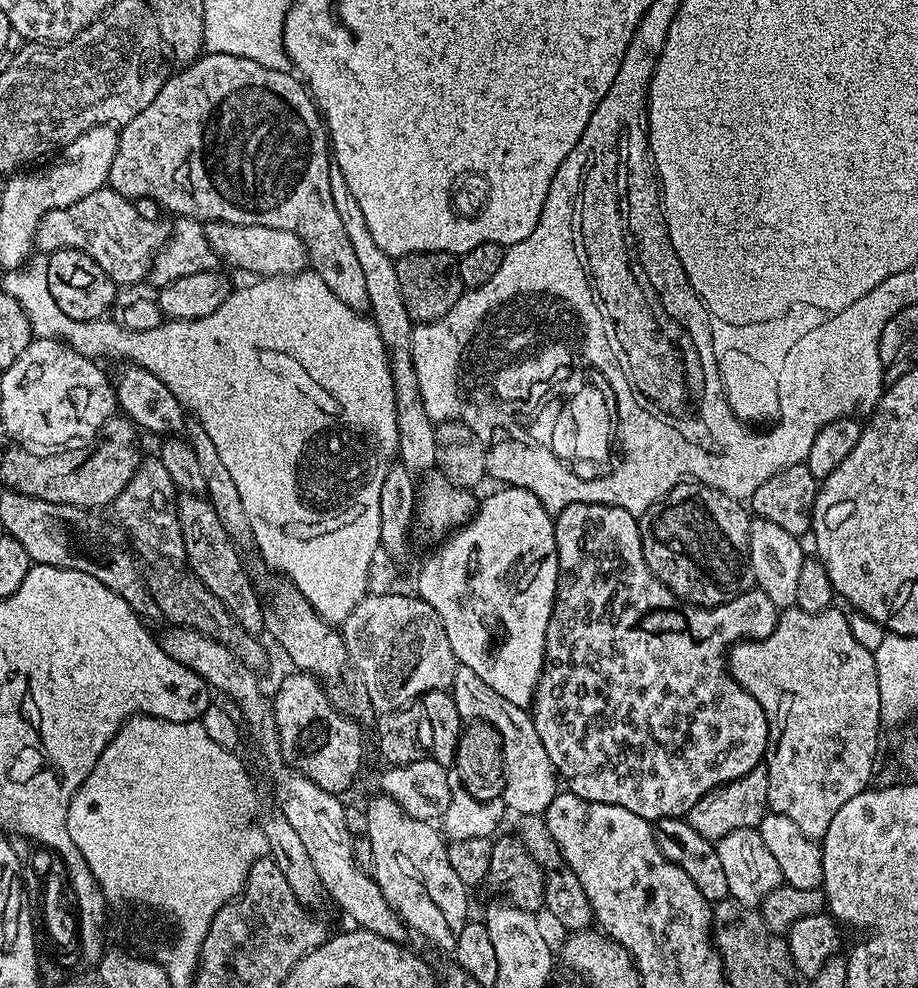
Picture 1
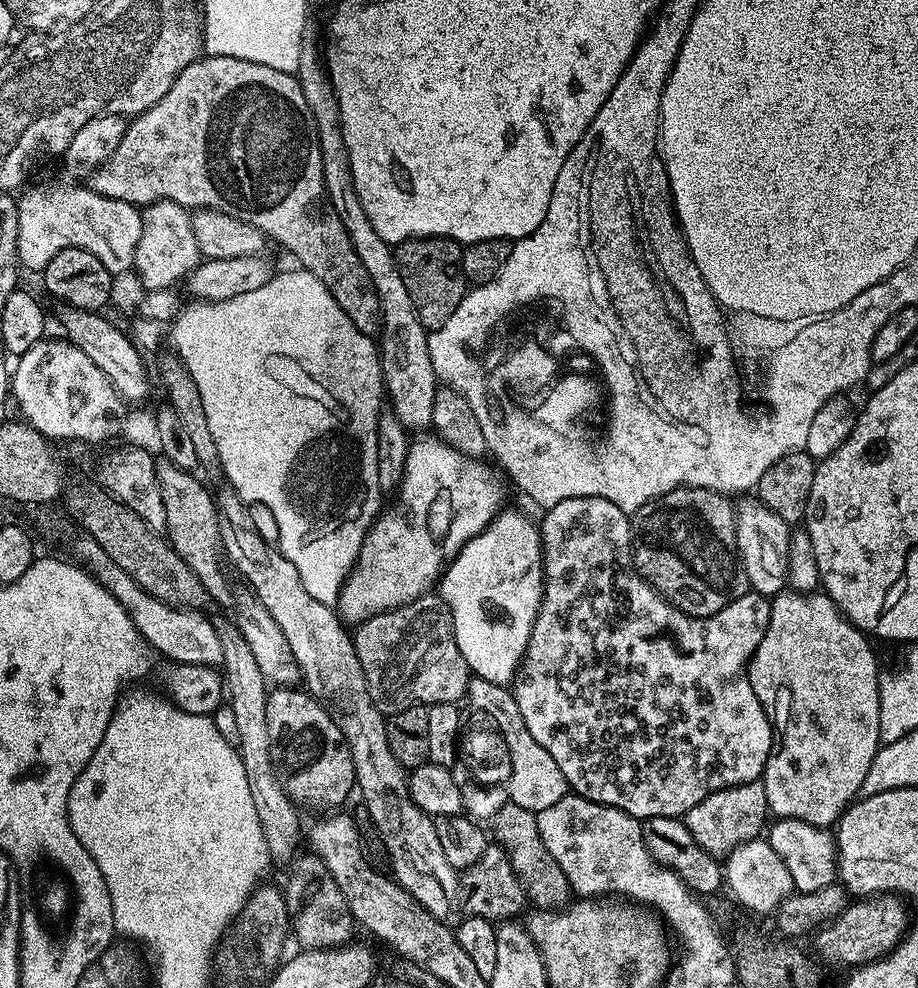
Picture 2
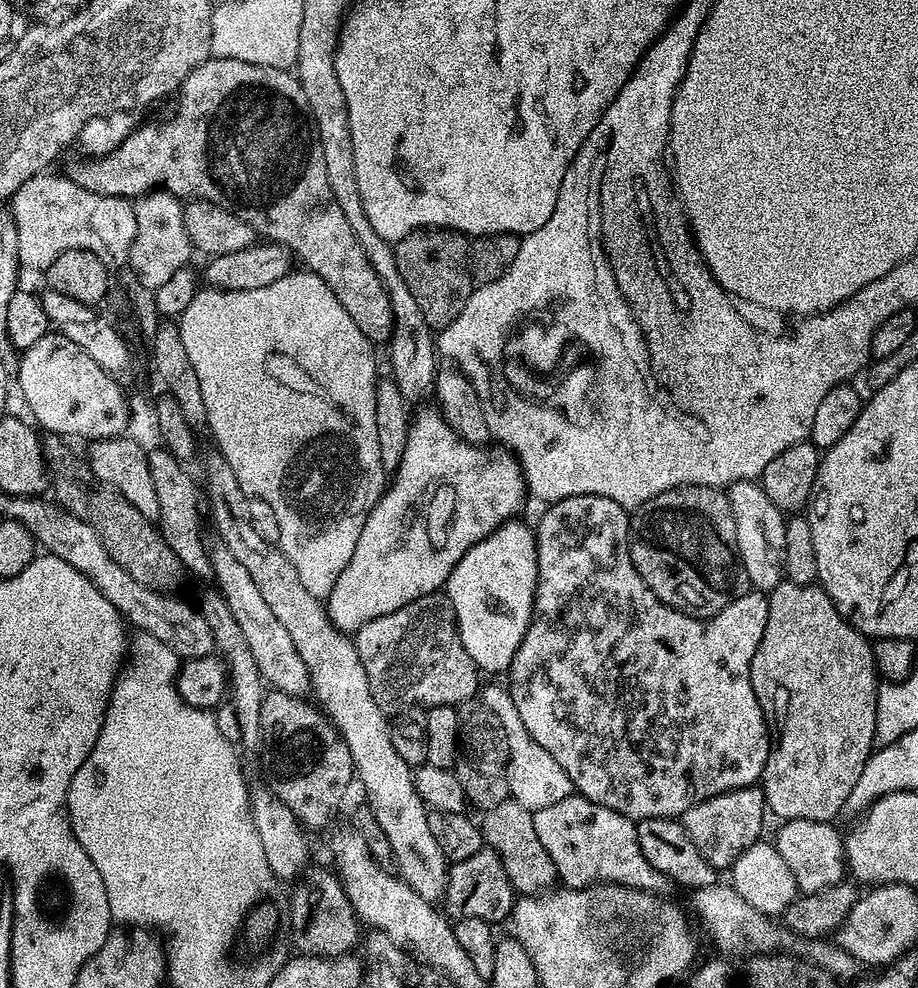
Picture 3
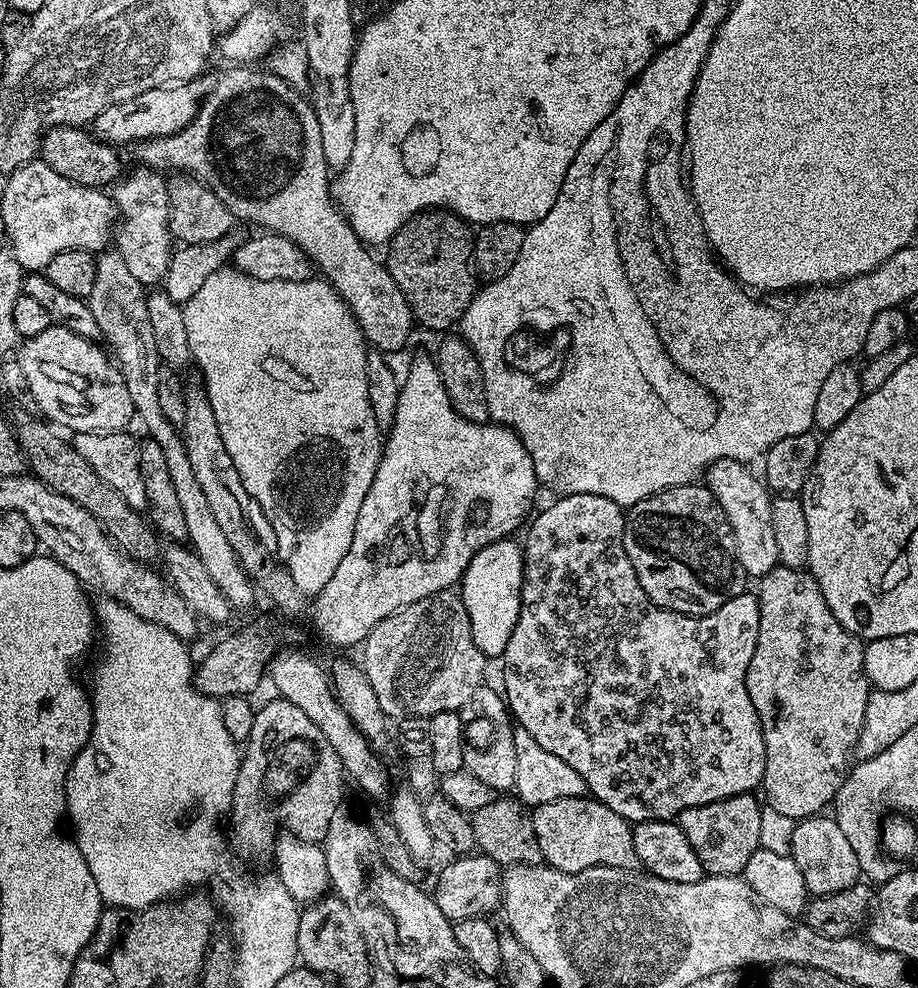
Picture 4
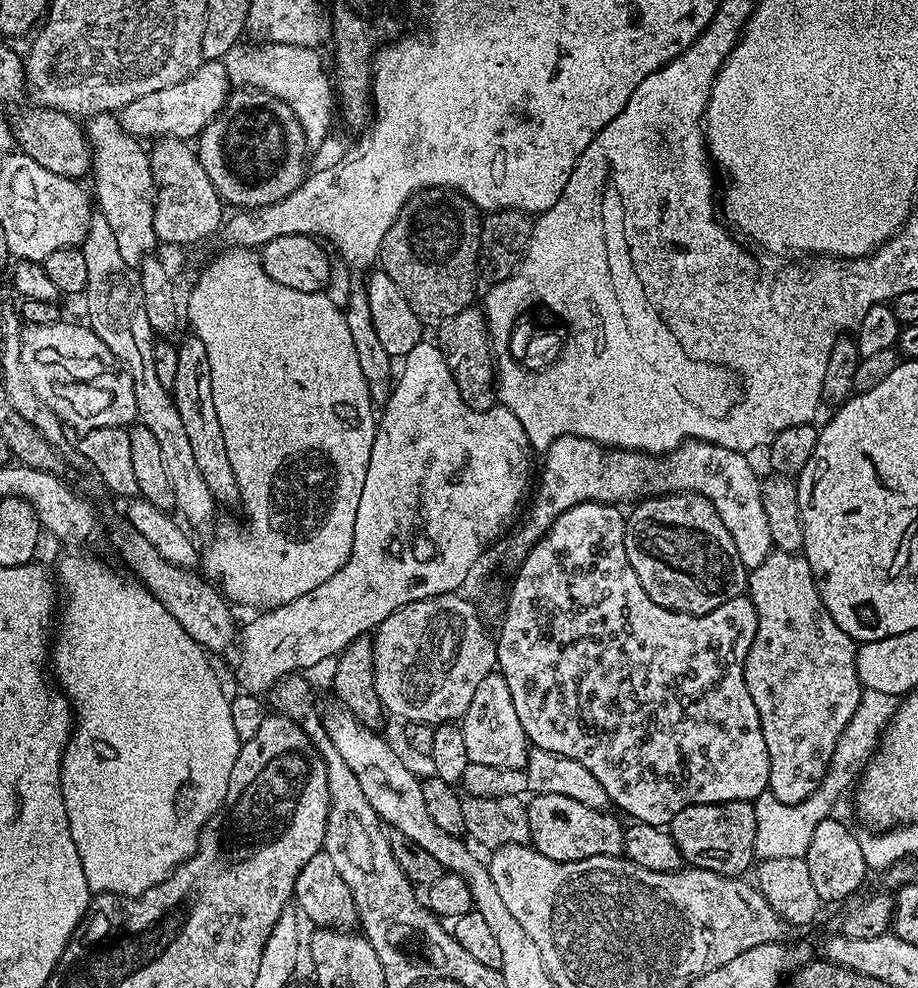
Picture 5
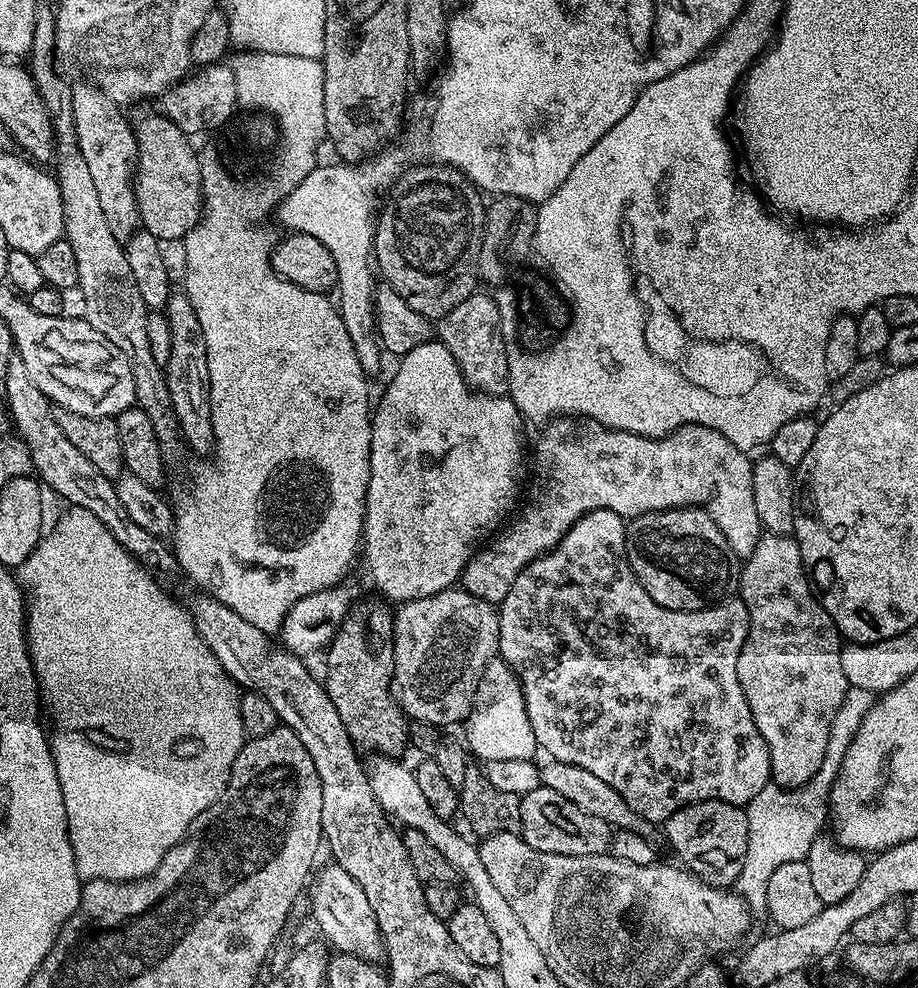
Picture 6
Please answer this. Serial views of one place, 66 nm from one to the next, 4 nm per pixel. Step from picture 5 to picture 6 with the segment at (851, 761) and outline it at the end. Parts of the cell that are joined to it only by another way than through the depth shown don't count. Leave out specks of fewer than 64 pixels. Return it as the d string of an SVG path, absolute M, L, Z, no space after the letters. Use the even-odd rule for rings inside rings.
M849 687L848 694L830 726L826 758L818 774L814 774L814 778L810 778L808 784L791 790L782 788L775 782L769 782L762 790L758 790L758 794L754 794L754 798L747 804L750 842L742 874L738 874L734 888L748 903L753 913L763 913L767 909L766 888L770 886L770 878L778 870L778 866L807 860L810 846L814 846L814 842L825 831L826 821L830 816L828 793L834 786L836 775L846 758L846 750L854 734L858 734L858 726L865 714L872 709L873 703L873 693Z

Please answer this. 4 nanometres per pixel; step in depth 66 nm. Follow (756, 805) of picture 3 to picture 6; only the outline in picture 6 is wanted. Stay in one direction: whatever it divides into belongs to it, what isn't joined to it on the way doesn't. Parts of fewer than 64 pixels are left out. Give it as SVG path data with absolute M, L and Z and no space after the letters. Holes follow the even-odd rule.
M703 800L687 804L674 814L670 814L670 818L662 825L662 831L668 839L669 846L676 851L677 858L675 859L699 880L704 880L716 888L728 888L735 885L738 874L742 874L742 866L746 862L750 842L750 826L748 825L748 813L741 805L721 800Z

